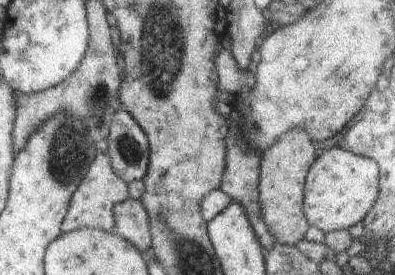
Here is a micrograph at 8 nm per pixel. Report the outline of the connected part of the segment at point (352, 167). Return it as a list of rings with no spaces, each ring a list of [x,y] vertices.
[[[340,146],[330,150],[320,150],[316,160],[309,168],[305,185],[303,209],[309,226],[313,225],[321,231],[332,232],[347,230],[355,225],[369,213],[378,196],[379,168],[377,162],[370,157],[355,155]]]

